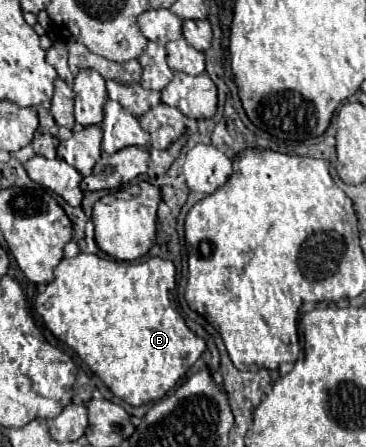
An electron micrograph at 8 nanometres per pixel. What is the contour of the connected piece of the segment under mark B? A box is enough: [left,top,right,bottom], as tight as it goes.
[34,253,205,407]

